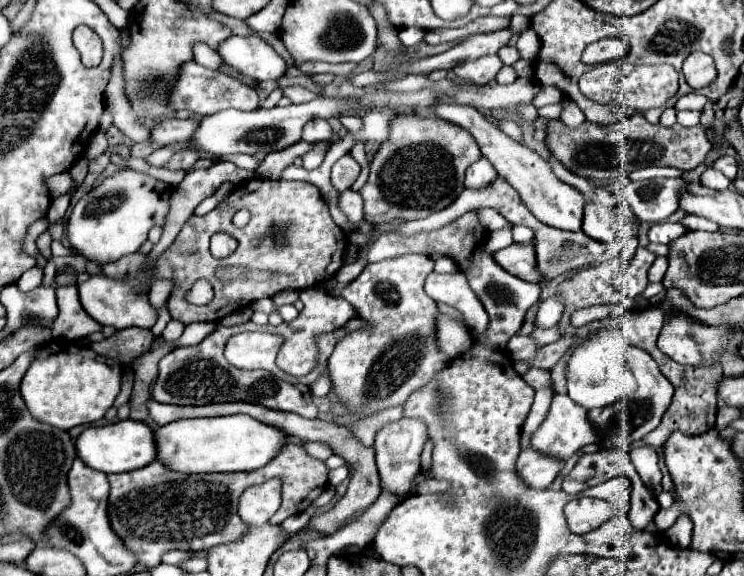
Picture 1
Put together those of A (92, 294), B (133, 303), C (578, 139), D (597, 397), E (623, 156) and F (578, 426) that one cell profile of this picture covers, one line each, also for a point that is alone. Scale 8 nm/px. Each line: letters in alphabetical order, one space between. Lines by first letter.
A B
C E
D
F

